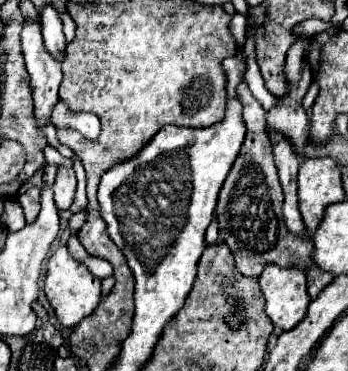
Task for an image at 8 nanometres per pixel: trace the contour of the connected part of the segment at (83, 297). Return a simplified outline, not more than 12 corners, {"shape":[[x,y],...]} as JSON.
{"shape":[[65,245],[47,263],[43,291],[63,327],[101,301],[101,281]]}

